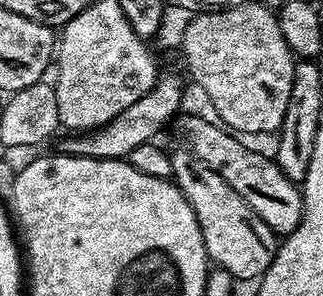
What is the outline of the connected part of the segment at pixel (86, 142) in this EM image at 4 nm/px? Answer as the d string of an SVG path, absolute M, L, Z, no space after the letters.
M160 73L155 80L155 86L137 104L129 104L121 116L117 116L109 124L97 130L76 133L74 136L63 136L58 149L64 154L76 154L78 158L122 158L126 159L133 148L158 139L163 125L170 123L180 113L183 102L183 82L175 74Z

